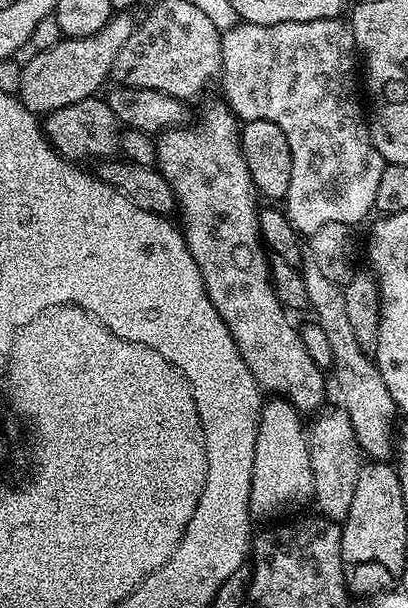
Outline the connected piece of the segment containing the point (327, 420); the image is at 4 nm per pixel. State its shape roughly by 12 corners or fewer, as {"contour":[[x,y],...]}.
{"contour":[[326,405],[307,437],[313,502],[339,524],[363,458],[342,406]]}

